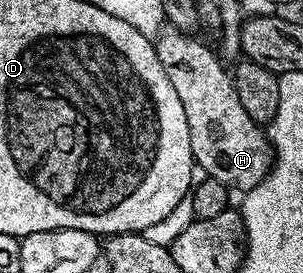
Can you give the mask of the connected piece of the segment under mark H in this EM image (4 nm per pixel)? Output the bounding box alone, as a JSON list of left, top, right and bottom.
[154,29,274,193]

